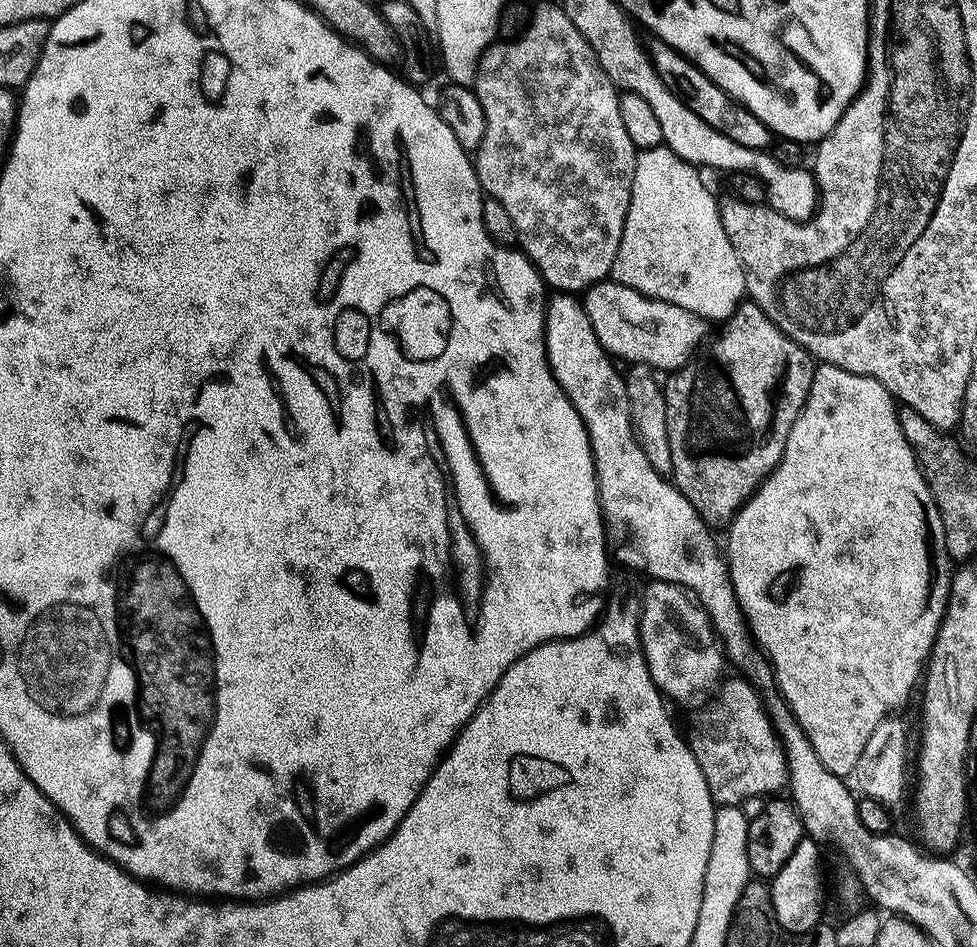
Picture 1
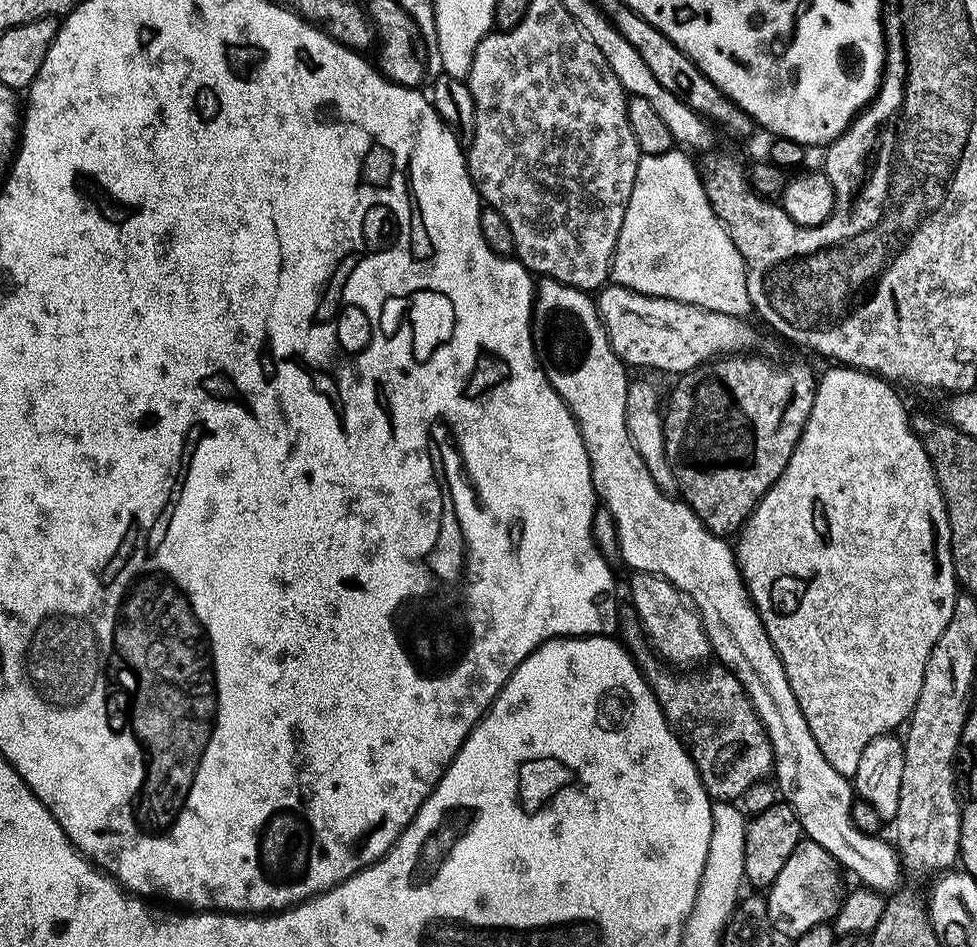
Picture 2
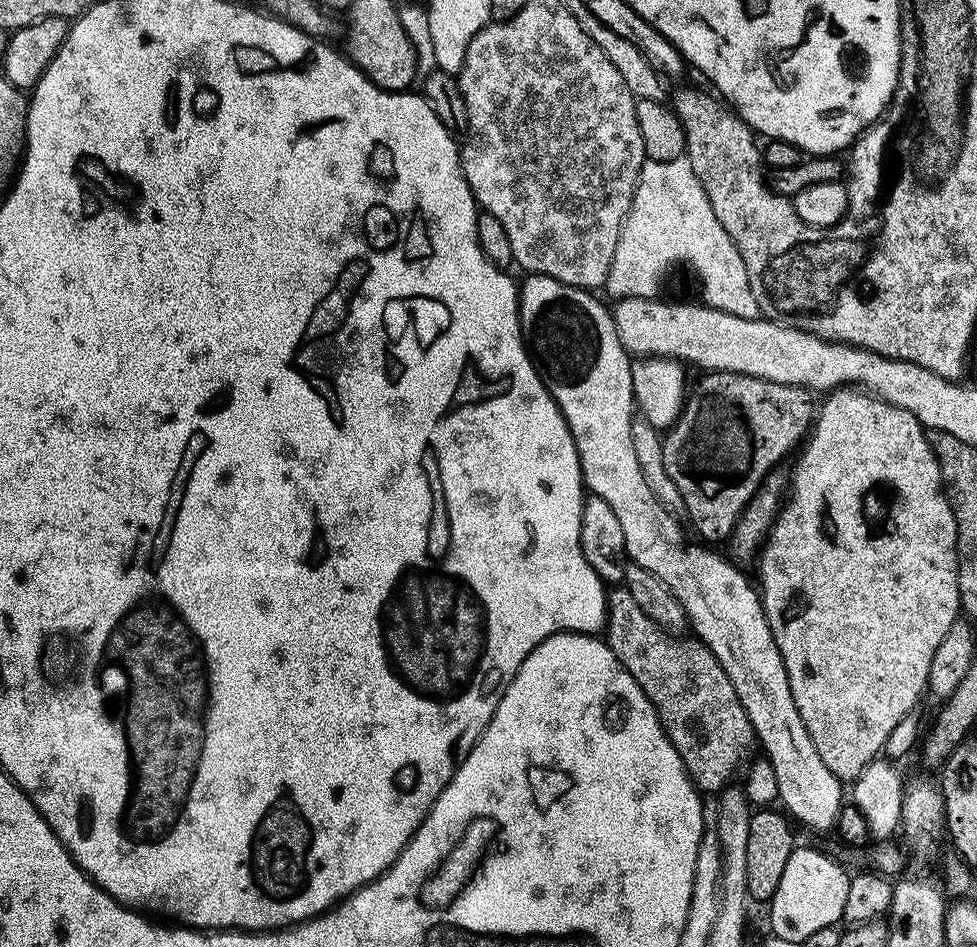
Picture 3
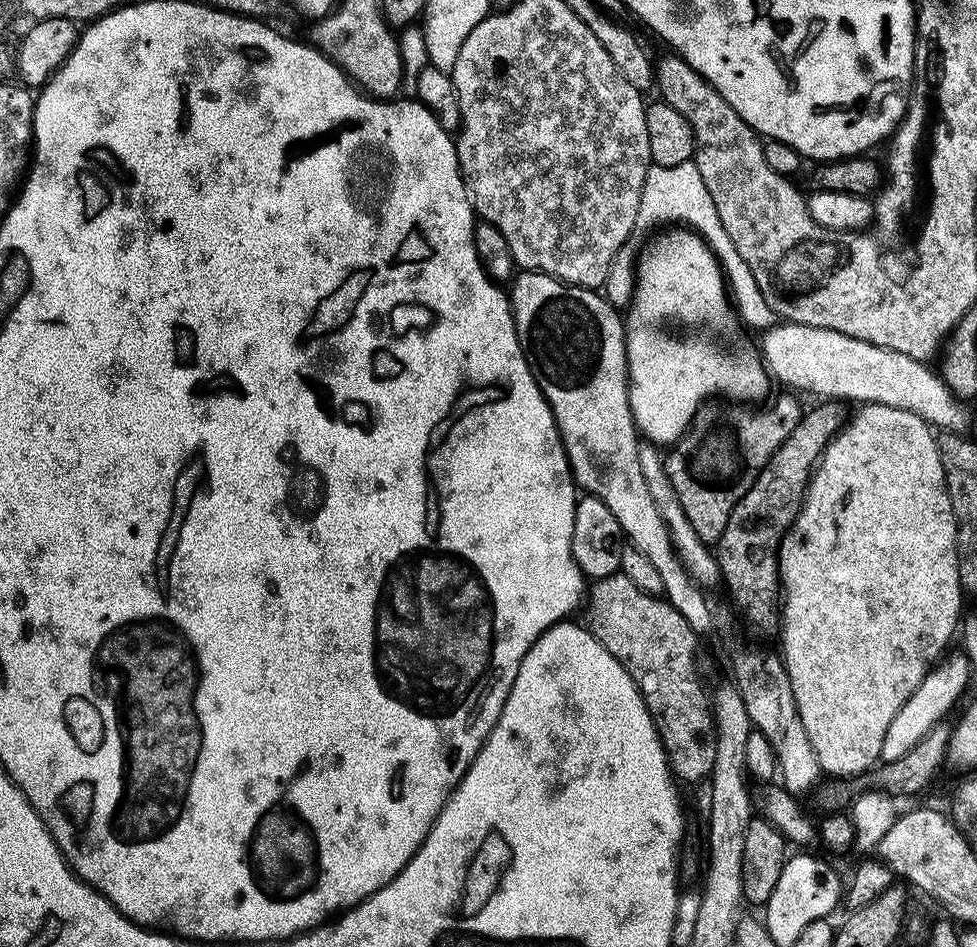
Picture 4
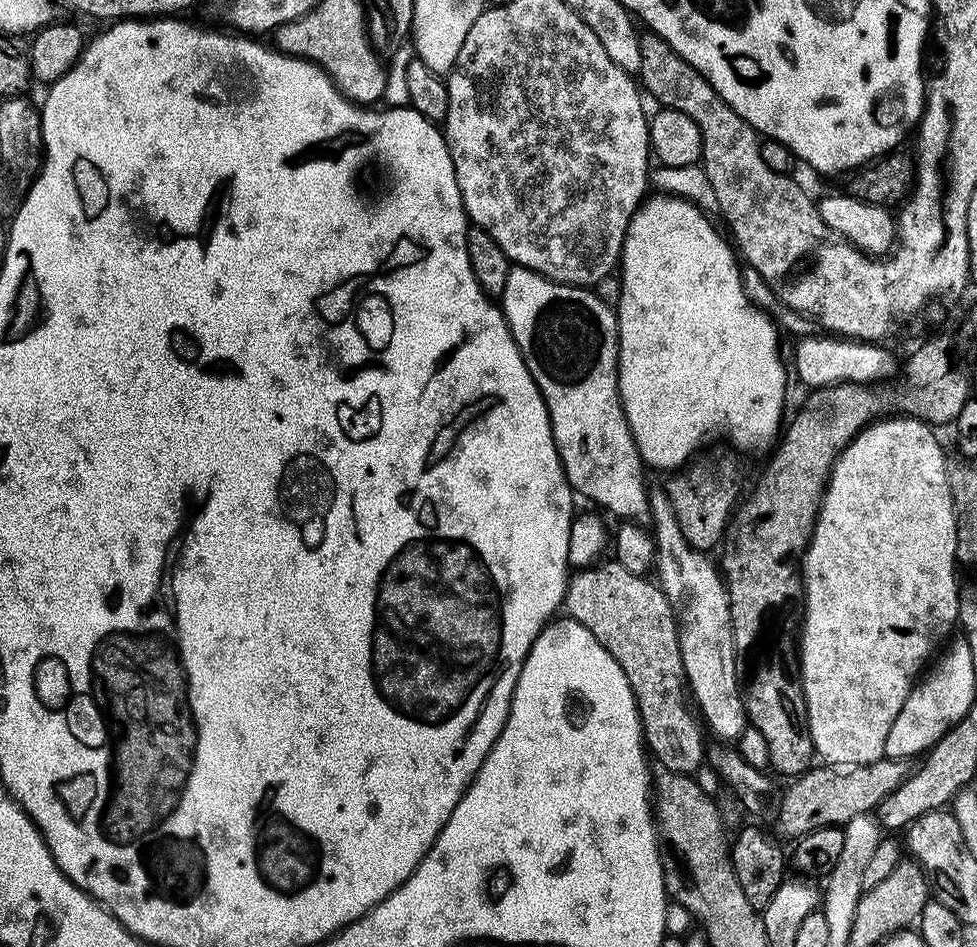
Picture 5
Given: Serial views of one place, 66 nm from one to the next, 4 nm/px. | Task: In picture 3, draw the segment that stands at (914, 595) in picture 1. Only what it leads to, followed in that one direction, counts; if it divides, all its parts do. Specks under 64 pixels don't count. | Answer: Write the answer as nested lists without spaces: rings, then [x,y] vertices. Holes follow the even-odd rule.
[[[841,386],[829,391],[825,396],[828,397],[825,398],[824,405],[821,408],[819,405],[818,411],[814,416],[814,423],[810,429],[810,435],[803,445],[803,448],[805,447],[804,453],[801,454],[800,461],[797,462],[792,476],[790,472],[790,495],[787,497],[786,503],[781,507],[780,511],[777,512],[776,520],[773,522],[771,528],[768,529],[767,537],[758,553],[758,565],[760,564],[758,591],[760,601],[764,604],[764,613],[768,619],[768,625],[774,634],[774,642],[778,646],[778,650],[782,654],[782,662],[786,666],[786,674],[790,682],[790,694],[794,694],[794,706],[798,706],[798,714],[802,714],[802,722],[806,726],[810,738],[814,738],[814,746],[822,757],[822,762],[826,762],[830,774],[834,774],[842,782],[854,782],[860,777],[862,770],[866,768],[868,763],[877,759],[884,752],[884,743],[890,738],[890,730],[894,730],[894,726],[898,726],[898,722],[902,722],[902,718],[913,715],[917,711],[915,709],[916,703],[919,702],[920,695],[925,695],[928,687],[930,662],[934,662],[934,650],[938,650],[938,645],[942,642],[942,638],[946,638],[946,630],[950,630],[952,623],[961,615],[959,588],[956,581],[956,523],[954,522],[954,514],[952,513],[950,502],[947,496],[944,495],[944,485],[940,483],[940,467],[936,461],[935,454],[932,452],[932,447],[928,445],[926,429],[924,425],[918,422],[918,418],[914,418],[914,414],[910,414],[893,404],[887,404],[879,396],[869,394],[867,391],[861,390],[856,386]]]

